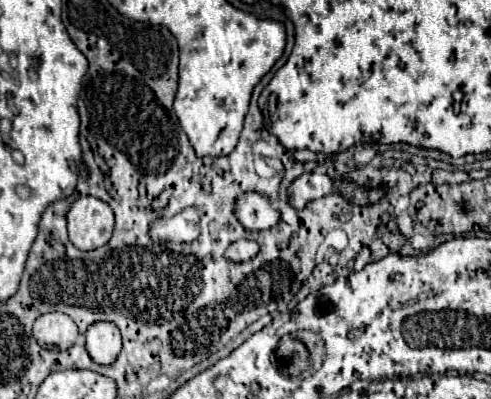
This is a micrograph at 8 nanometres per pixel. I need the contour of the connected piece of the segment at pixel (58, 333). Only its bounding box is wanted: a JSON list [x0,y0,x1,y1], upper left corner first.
[33,313,81,349]

